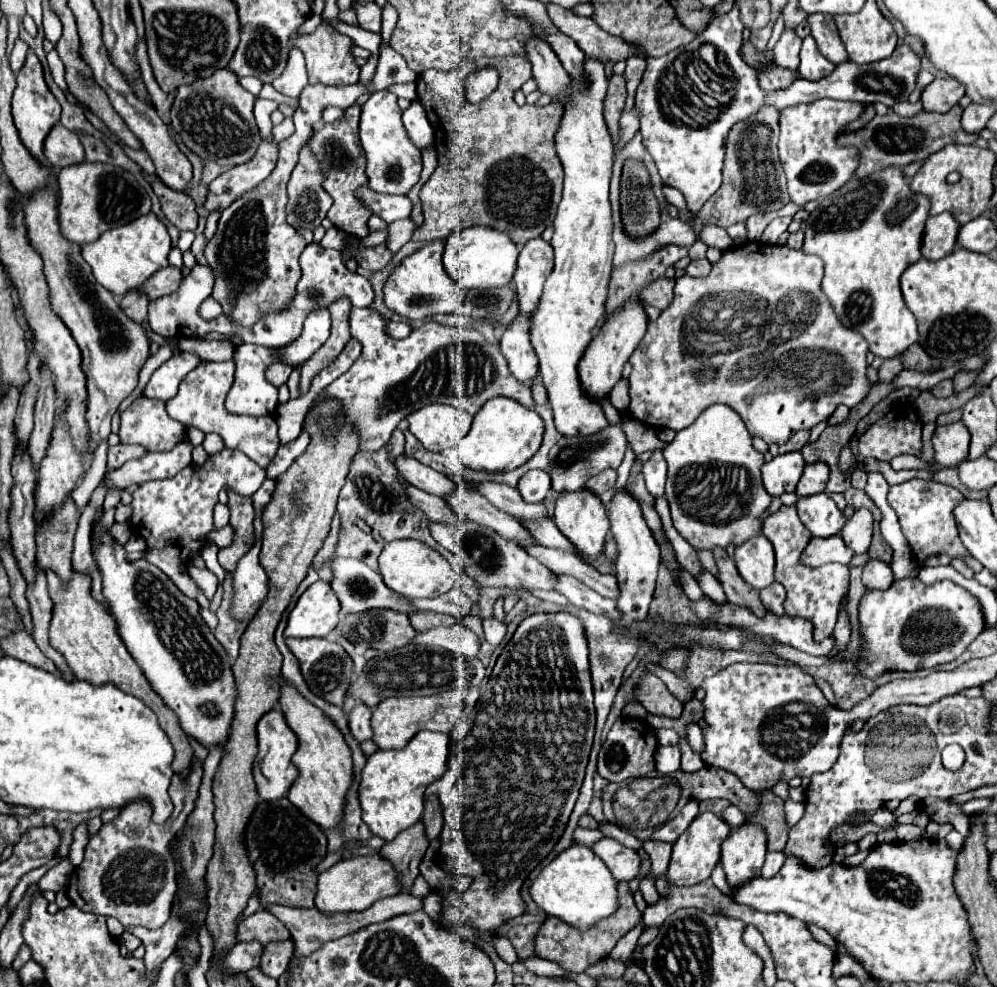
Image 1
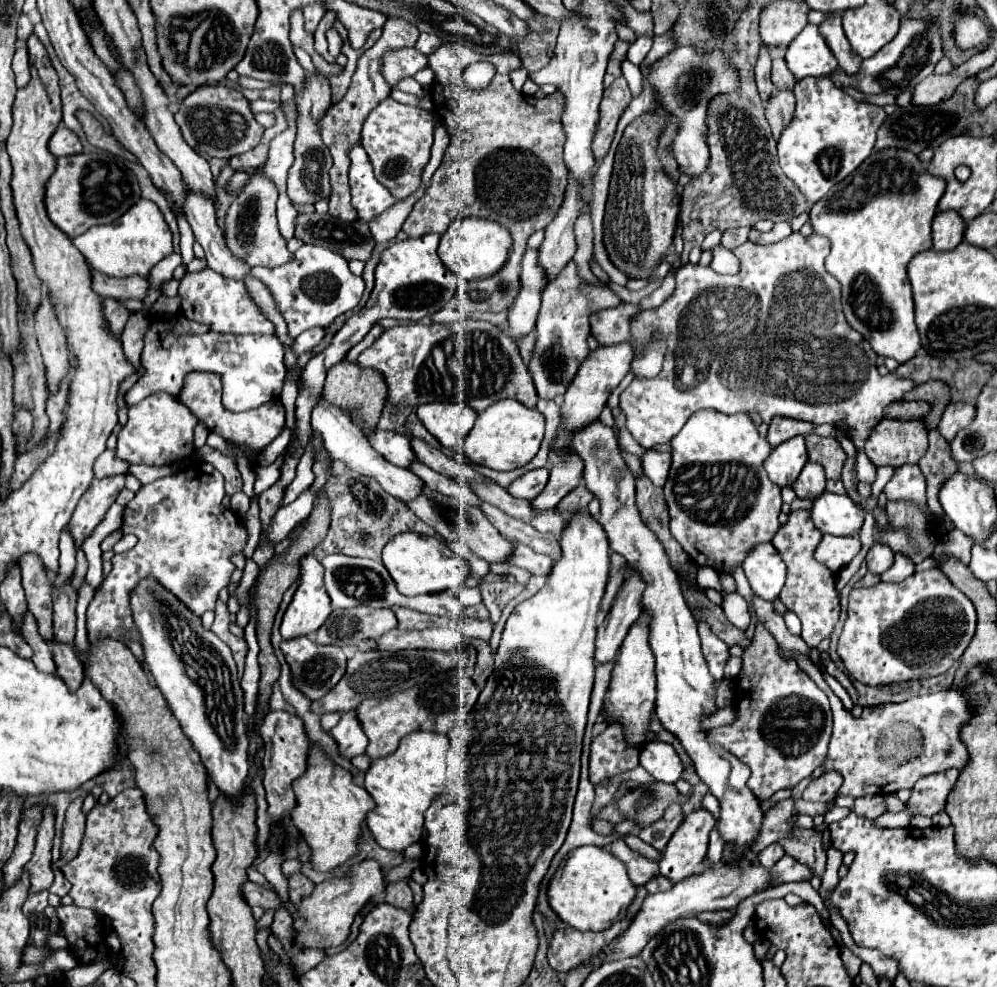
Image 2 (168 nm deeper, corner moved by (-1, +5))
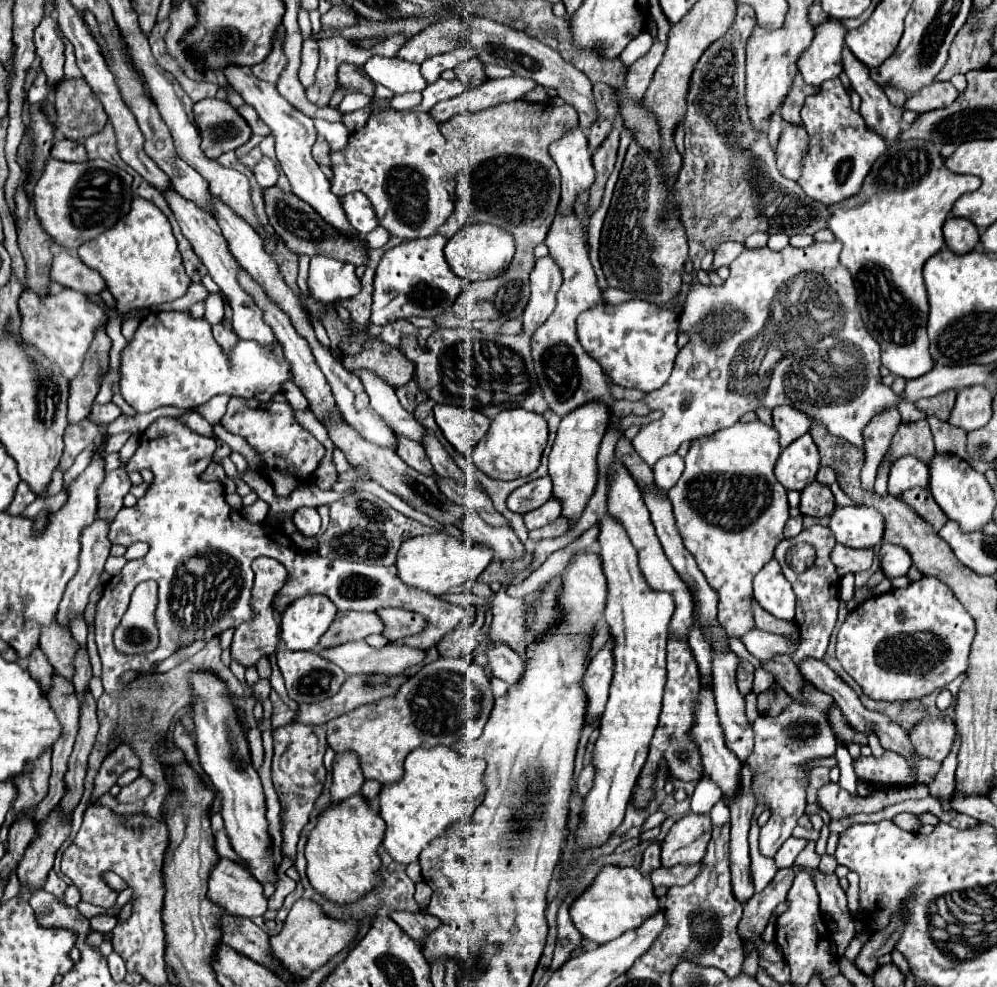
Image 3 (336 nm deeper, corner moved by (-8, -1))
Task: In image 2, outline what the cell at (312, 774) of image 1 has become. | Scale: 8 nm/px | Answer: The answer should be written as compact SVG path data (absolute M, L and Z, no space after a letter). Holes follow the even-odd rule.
M318 747L310 749L308 769L298 781L294 781L294 791L298 803L292 811L292 821L310 847L312 867L322 873L338 869L356 855L362 825L366 815L374 809L374 799L366 789L352 781L348 771L334 765Z

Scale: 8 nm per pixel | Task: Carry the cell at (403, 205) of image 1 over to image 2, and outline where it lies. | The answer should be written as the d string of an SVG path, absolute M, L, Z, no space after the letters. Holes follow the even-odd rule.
M354 145L348 151L352 165L350 165L350 189L352 189L352 207L358 213L358 221L372 221L376 219L382 211L392 207L396 199L382 187L368 163L366 151L360 145Z

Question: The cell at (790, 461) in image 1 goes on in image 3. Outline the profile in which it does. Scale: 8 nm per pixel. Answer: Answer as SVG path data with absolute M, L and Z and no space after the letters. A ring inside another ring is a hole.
M811 435L799 437L793 445L785 447L775 463L775 477L785 489L801 491L807 483L815 481L819 471L819 451Z

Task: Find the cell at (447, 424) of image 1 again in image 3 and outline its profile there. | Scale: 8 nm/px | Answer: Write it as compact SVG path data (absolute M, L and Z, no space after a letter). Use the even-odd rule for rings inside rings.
M435 405L435 421L443 431L445 439L455 447L457 453L469 455L479 439L487 433L491 419L475 409L461 409L453 405Z

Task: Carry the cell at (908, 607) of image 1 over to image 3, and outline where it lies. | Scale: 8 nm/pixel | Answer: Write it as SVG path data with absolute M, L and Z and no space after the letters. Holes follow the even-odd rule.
M921 577L907 589L857 605L839 629L837 659L871 699L921 699L965 673L973 639L975 621L949 587L935 577Z

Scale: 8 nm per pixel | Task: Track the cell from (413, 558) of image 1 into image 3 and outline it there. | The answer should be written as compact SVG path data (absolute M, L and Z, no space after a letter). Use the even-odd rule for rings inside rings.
M433 533L433 535L421 535L403 541L397 553L395 567L399 579L407 587L431 595L445 595L445 593L465 593L471 587L471 583L477 581L483 569L491 563L491 559L493 559L493 551L487 545L481 543L465 545L461 539L451 537L447 533Z

